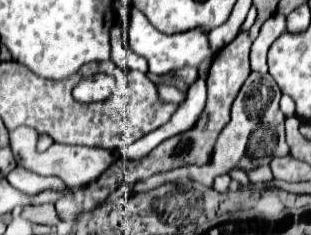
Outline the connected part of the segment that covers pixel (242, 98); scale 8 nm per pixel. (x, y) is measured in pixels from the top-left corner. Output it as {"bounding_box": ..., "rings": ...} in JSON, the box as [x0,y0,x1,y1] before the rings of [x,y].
{"bounding_box":[133,71,289,193],"rings":[[[251,71],[247,81],[243,83],[243,87],[239,89],[239,95],[235,97],[235,103],[231,107],[231,121],[227,123],[227,127],[223,127],[223,131],[219,133],[219,139],[215,141],[215,153],[213,153],[211,165],[203,165],[203,167],[187,165],[187,167],[177,167],[175,171],[153,175],[151,179],[137,181],[133,185],[133,193],[149,191],[153,187],[159,187],[161,183],[179,181],[179,179],[197,181],[205,187],[211,187],[213,177],[227,173],[231,167],[239,167],[239,169],[247,171],[247,169],[259,167],[259,165],[269,165],[269,161],[273,157],[287,155],[289,147],[285,143],[285,127],[283,127],[285,117],[279,109],[279,97],[281,97],[281,91],[269,73],[261,75],[257,71]]]}

